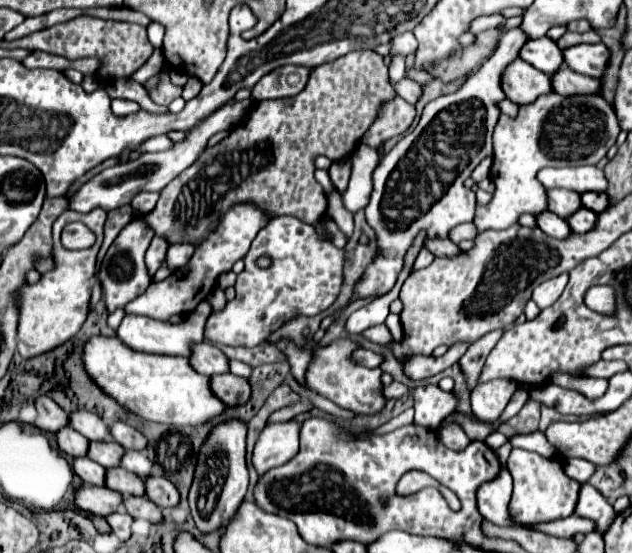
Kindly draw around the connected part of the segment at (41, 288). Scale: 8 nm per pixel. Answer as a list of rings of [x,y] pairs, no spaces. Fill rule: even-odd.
[[[64,211],[52,227],[52,259],[54,259],[54,269],[44,273],[38,283],[30,285],[26,283],[22,289],[18,289],[18,353],[22,357],[36,357],[42,355],[62,343],[66,343],[72,335],[78,333],[82,323],[88,317],[90,311],[90,279],[94,277],[94,267],[96,267],[96,255],[100,251],[102,239],[104,239],[104,223],[106,223],[106,213],[88,213],[80,215],[76,211]],[[72,221],[82,221],[86,227],[96,235],[96,243],[90,249],[82,251],[68,251],[60,243],[60,233],[62,229],[72,223]]]

